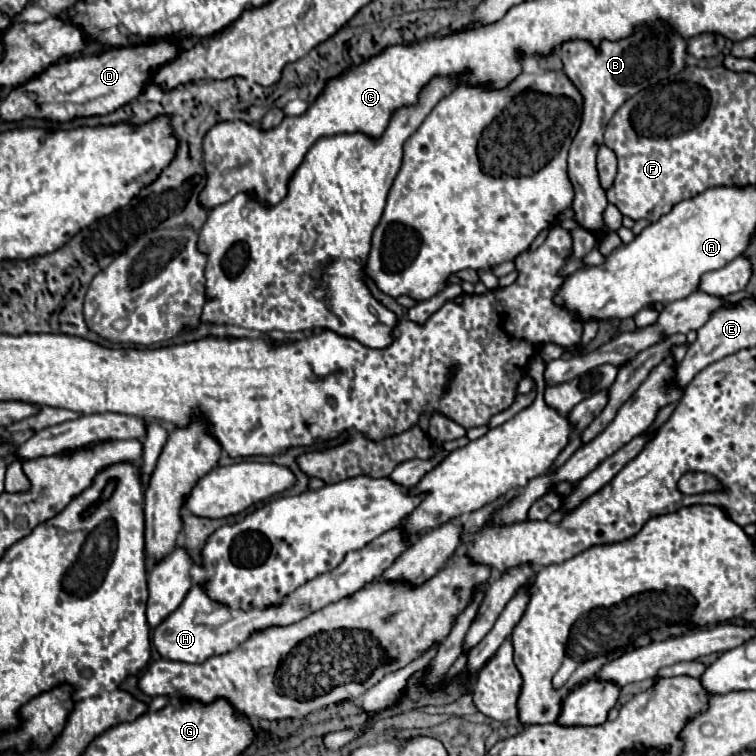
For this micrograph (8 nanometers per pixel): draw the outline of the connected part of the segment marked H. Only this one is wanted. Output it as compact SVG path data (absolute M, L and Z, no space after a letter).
M397 526L397 528L377 536L365 548L361 548L357 552L349 552L345 556L345 560L337 568L333 568L333 570L329 570L329 572L325 572L325 574L305 582L293 594L283 596L279 604L257 606L257 608L247 610L247 612L245 610L231 612L233 618L229 622L221 624L219 628L213 628L213 626L201 622L201 620L205 620L207 614L211 614L219 606L219 602L209 598L209 594L207 594L203 584L193 584L191 590L187 592L185 600L181 602L181 606L175 612L171 612L153 630L153 644L155 644L157 652L163 658L179 660L179 662L189 662L189 664L201 664L201 662L205 662L211 656L221 656L225 652L231 652L233 648L237 648L237 644L243 644L255 632L261 632L261 630L273 628L273 626L289 626L289 624L293 624L297 620L303 620L309 614L325 608L327 604L333 604L337 600L353 596L365 584L371 584L373 580L377 580L381 576L381 572L385 572L411 544L413 544L413 540L407 540L405 528Z

